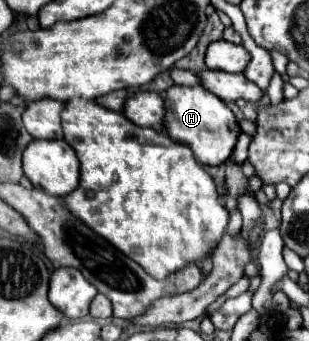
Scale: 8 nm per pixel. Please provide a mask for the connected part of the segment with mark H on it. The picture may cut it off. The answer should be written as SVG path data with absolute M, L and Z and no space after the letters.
M172 85L166 91L164 107L164 131L170 139L186 143L202 165L222 165L232 155L240 127L234 113L214 93L208 93L204 87Z

